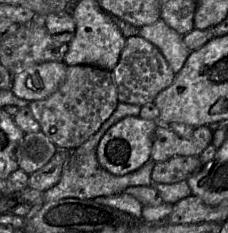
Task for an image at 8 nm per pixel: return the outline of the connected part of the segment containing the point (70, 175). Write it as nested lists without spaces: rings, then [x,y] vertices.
[[[119,102],[114,112],[101,127],[84,143],[73,150],[72,154],[70,153],[60,179],[54,186],[44,192],[44,203],[67,198],[94,199],[100,196],[113,196],[123,193],[128,187],[151,186],[153,183],[151,174],[156,163],[153,159],[149,159],[142,167],[125,175],[110,173],[99,164],[97,159],[97,147],[105,132],[126,116],[138,116],[140,110],[141,106],[139,105]]]

